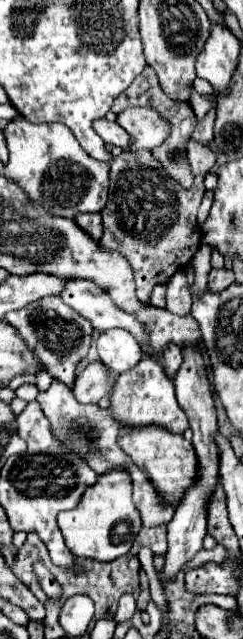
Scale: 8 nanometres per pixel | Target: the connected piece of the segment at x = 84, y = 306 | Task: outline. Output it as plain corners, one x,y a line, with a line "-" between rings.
72,279
64,283
64,289
58,293
58,297
70,305
74,311
78,311
82,317
86,317
94,329
108,331
112,327
128,329
144,349
150,351
146,345
146,331
134,317
126,315
126,311
118,309
102,289
98,289
92,281
86,279

